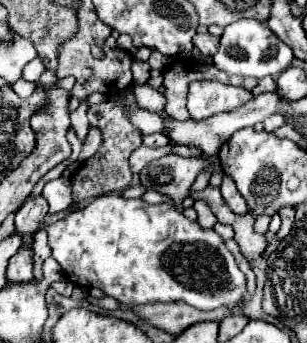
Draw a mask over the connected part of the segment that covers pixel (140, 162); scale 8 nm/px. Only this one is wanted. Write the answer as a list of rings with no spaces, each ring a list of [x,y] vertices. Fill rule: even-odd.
[[[139,146],[131,158],[129,158],[129,164],[131,164],[131,172],[133,174],[139,174],[151,160],[157,160],[157,158],[163,158],[167,154],[181,154],[181,156],[191,156],[191,154],[201,154],[193,148],[183,148],[183,146],[163,146],[163,148],[149,148],[149,146]]]

